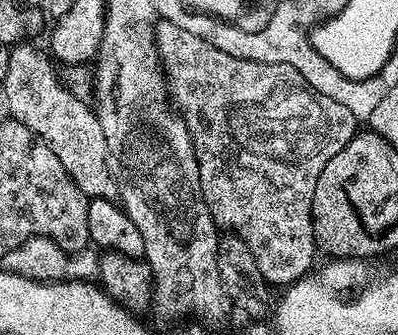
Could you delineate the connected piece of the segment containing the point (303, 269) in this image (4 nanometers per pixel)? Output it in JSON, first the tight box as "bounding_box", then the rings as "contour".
{"bounding_box":[156,20,360,288],"contour":[[[165,20],[157,23],[156,41],[158,56],[162,60],[162,71],[166,74],[169,97],[178,113],[186,121],[190,139],[194,142],[194,151],[200,172],[200,188],[204,200],[208,204],[208,212],[212,216],[214,225],[218,227],[219,231],[240,236],[240,240],[244,240],[244,244],[248,244],[248,248],[252,248],[252,256],[256,256],[256,264],[260,264],[260,272],[271,287],[285,288],[291,286],[293,282],[299,282],[304,275],[311,273],[312,267],[315,265],[316,243],[314,224],[310,221],[310,213],[312,212],[312,196],[316,192],[316,180],[320,180],[320,172],[324,172],[324,164],[328,164],[328,160],[332,160],[332,156],[336,156],[336,152],[340,152],[340,148],[344,148],[344,144],[348,144],[354,139],[360,126],[359,119],[354,118],[352,112],[348,112],[348,108],[344,108],[344,104],[332,100],[332,96],[317,94],[312,88],[312,84],[308,84],[305,76],[288,64],[240,60],[240,56],[228,56],[228,52],[220,52],[220,48],[212,48],[212,44],[200,40],[200,36],[192,36],[192,32],[187,32],[185,28],[180,28]]]}

